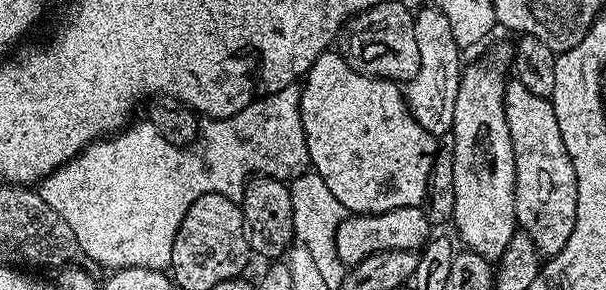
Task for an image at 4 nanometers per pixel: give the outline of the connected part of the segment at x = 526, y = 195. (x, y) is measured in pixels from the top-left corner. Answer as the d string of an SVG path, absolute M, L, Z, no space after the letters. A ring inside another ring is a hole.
M511 82L503 89L503 97L505 98L505 118L509 126L509 138L513 142L513 158L515 159L515 222L522 231L531 235L536 248L544 257L552 258L565 246L565 242L569 242L569 234L573 234L575 223L577 222L577 174L573 170L573 162L569 158L569 150L565 150L565 138L561 138L561 126L557 126L557 114L553 110L550 99L546 96L538 96L532 94L530 90L525 90L525 86L521 86L517 82Z

